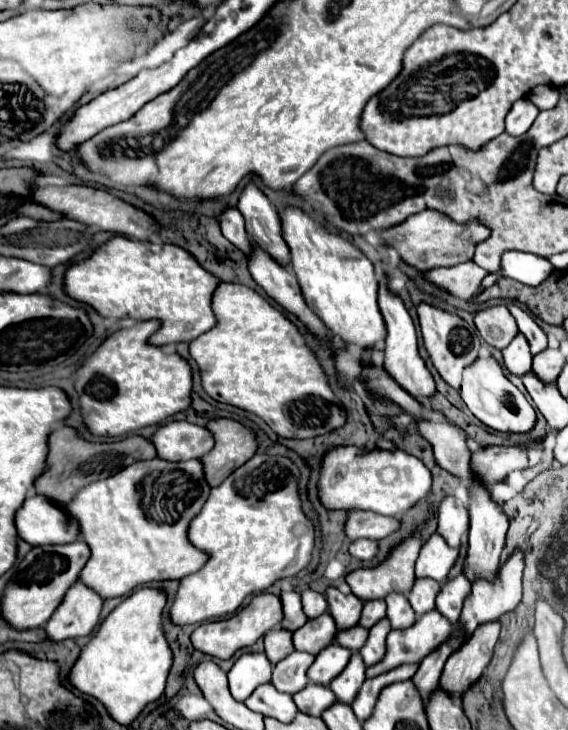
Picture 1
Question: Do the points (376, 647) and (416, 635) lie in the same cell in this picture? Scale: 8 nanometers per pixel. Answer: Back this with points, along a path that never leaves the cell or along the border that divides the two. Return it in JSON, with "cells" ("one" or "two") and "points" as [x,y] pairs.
{"cells":"two","points":[[367,668],[374,666],[384,658],[386,654],[386,639],[392,630]]}

